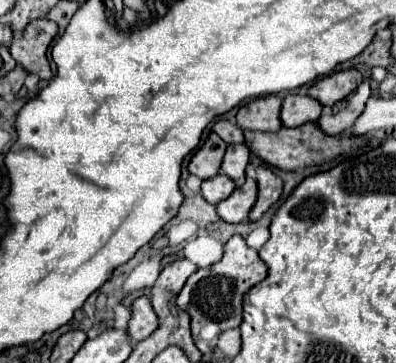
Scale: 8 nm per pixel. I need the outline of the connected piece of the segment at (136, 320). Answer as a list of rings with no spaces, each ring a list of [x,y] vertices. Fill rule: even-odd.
[[[139,297],[131,305],[131,321],[129,321],[129,337],[133,341],[147,339],[159,327],[159,317],[151,307],[149,297]]]

